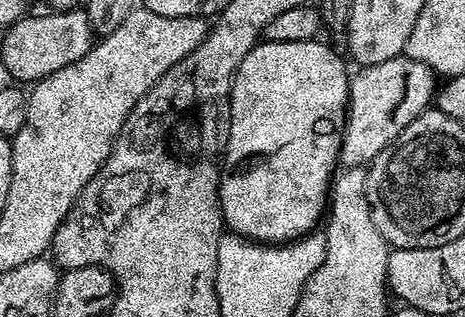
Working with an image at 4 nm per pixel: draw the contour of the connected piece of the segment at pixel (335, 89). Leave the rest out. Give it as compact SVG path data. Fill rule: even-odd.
M318 39L302 42L268 42L263 40L255 45L244 63L234 72L228 98L228 132L224 142L226 162L221 162L218 179L218 202L222 204L222 220L231 234L247 238L255 243L289 243L315 232L328 209L330 186L336 176L342 156L342 128L346 125L346 106L350 104L350 77L346 65Z

